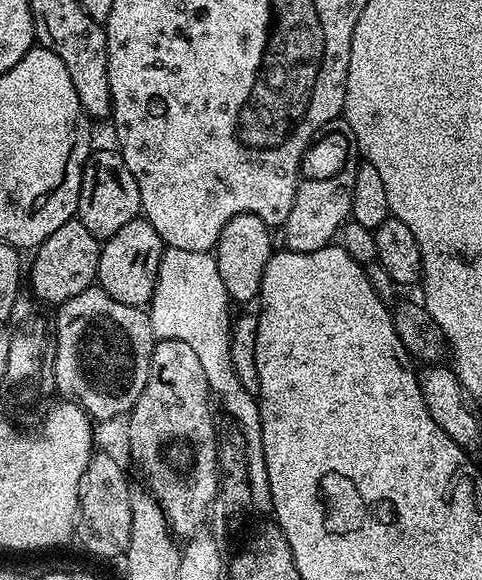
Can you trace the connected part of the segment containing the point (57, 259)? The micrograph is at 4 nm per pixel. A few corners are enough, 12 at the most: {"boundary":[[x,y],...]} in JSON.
{"boundary":[[74,218],[38,244],[32,295],[60,306],[94,287],[102,241]]}

